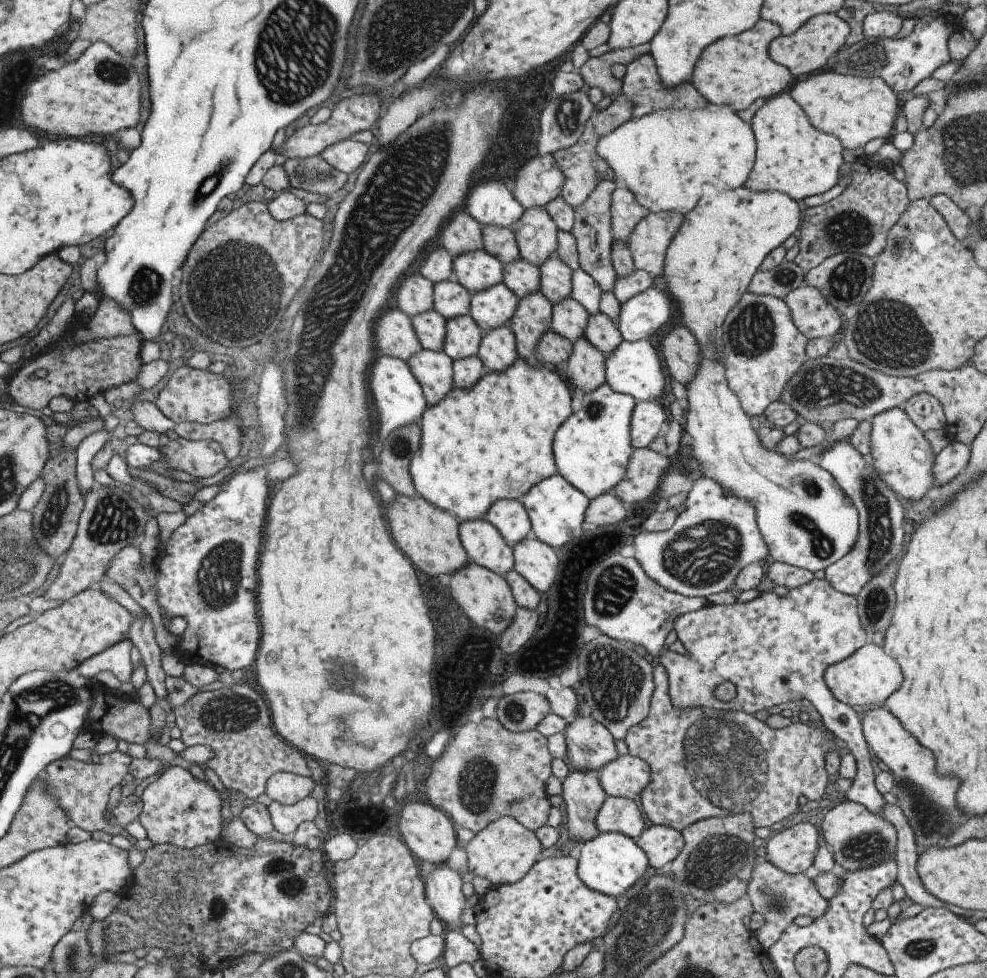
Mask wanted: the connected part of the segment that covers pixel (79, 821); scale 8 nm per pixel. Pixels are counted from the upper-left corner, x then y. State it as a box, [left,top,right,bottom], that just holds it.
[45,750,131,836]

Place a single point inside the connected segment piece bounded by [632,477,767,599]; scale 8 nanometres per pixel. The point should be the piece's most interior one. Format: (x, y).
(715, 536)

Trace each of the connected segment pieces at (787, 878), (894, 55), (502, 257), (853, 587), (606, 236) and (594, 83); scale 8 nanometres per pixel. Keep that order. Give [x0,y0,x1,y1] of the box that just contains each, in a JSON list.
[[744,858,827,949],[827,12,957,95],[482,226,519,266],[817,439,908,597],[571,180,618,292],[579,47,641,96]]

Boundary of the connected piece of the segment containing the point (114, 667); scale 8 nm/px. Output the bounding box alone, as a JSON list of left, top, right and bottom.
[80,639,132,681]

